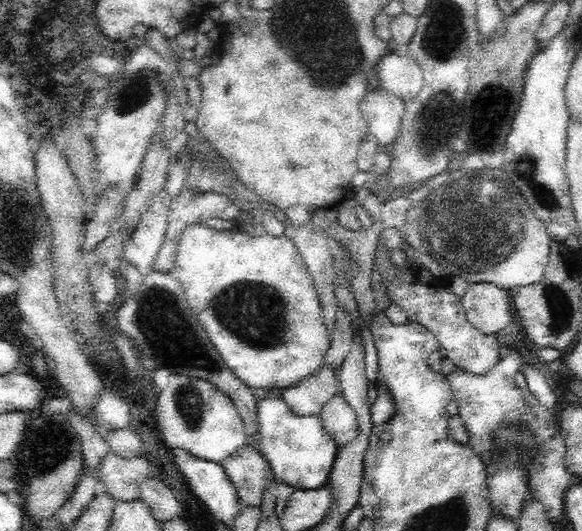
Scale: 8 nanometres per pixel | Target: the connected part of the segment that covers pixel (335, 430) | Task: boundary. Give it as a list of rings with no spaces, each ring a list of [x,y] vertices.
[[[336,394],[328,404],[324,404],[320,412],[320,420],[322,420],[326,434],[330,434],[336,440],[336,444],[340,444],[340,448],[350,444],[360,432],[358,416],[342,398],[342,394]]]

